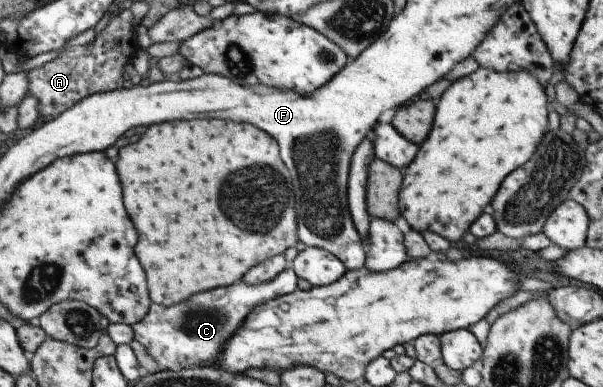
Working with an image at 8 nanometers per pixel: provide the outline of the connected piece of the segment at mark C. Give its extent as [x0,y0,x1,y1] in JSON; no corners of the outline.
[132,267,298,371]

